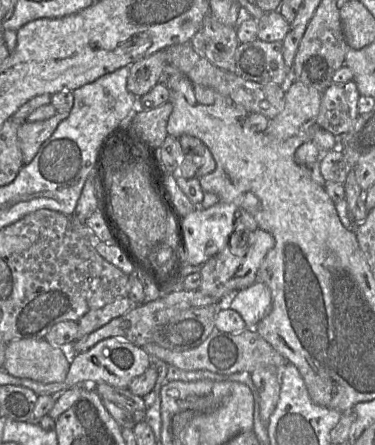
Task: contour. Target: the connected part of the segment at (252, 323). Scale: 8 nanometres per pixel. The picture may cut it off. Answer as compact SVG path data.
M256 281L253 285L236 292L226 303L219 303L220 306L228 306L237 311L247 328L255 328L271 310L271 291L263 281Z

